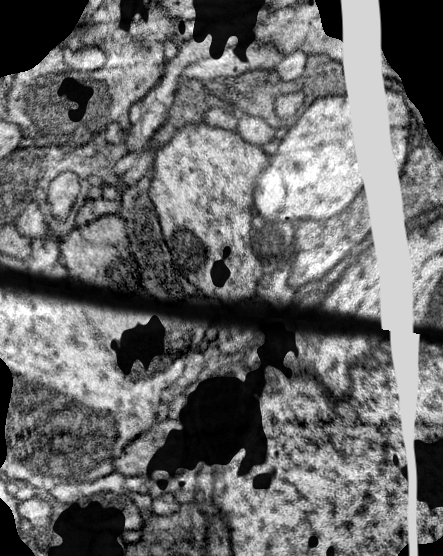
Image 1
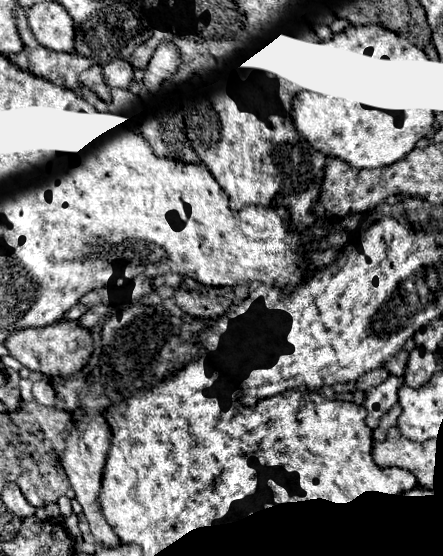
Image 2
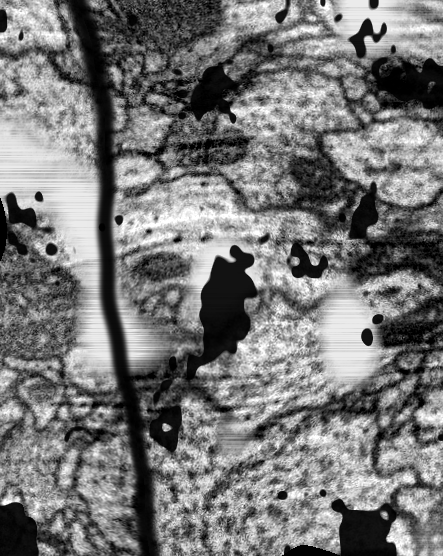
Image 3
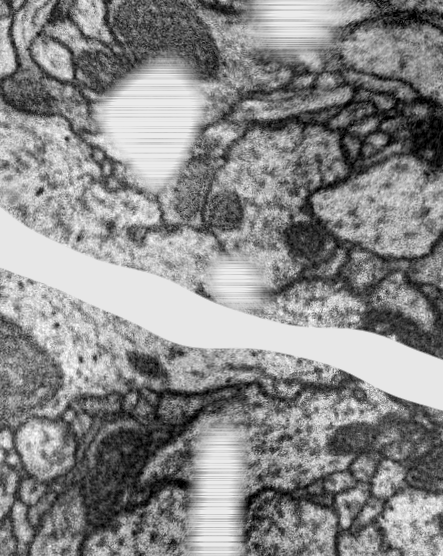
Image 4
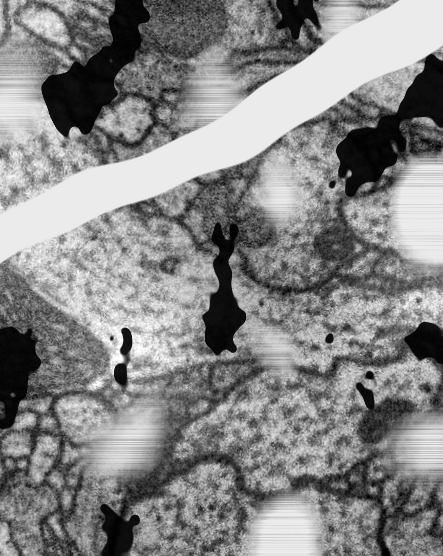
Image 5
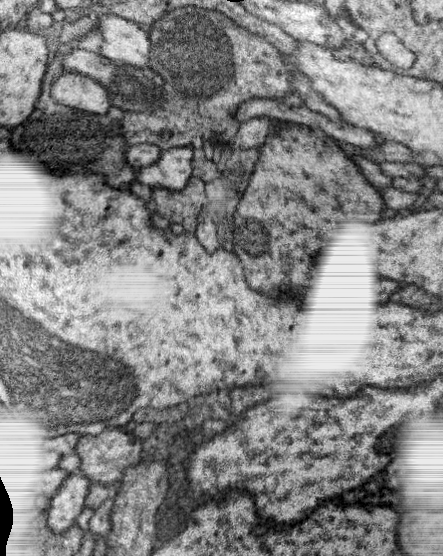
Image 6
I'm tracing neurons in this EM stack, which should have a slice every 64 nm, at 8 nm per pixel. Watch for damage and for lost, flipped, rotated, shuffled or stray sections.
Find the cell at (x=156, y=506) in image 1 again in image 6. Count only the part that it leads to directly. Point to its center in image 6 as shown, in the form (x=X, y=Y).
(x=100, y=493)

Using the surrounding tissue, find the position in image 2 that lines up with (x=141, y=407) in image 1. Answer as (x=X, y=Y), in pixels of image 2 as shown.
(x=62, y=294)

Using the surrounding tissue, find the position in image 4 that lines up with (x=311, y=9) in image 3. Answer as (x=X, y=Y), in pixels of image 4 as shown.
(x=318, y=63)

